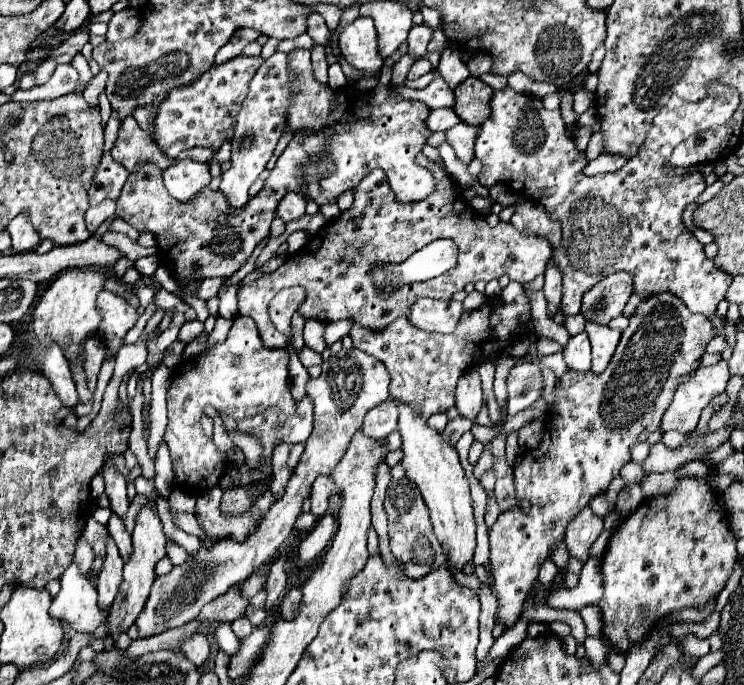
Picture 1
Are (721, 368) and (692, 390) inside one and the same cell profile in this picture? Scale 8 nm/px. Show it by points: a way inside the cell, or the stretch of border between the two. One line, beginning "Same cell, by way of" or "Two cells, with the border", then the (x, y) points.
Same cell, by way of (708, 384)

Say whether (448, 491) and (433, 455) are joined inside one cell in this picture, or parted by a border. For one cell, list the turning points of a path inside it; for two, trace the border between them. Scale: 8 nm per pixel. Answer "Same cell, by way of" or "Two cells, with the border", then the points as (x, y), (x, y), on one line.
Same cell, by way of (441, 474)

